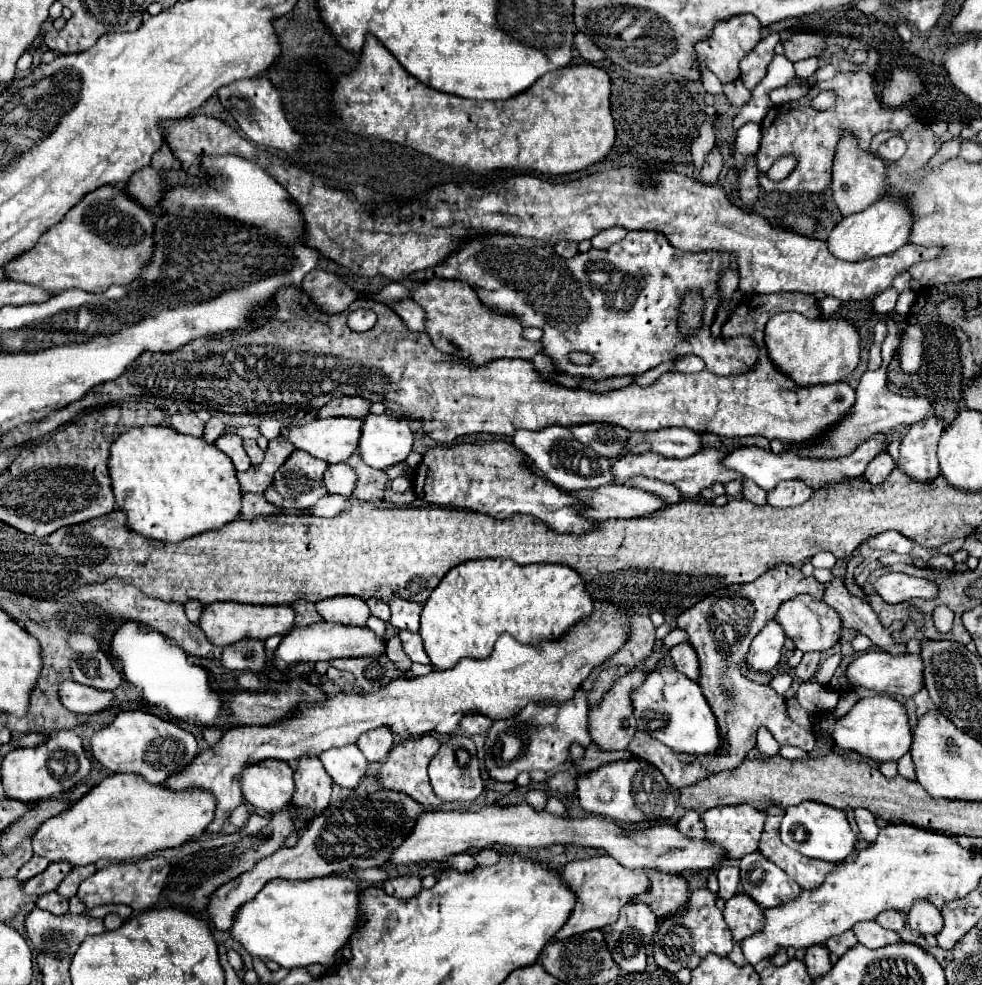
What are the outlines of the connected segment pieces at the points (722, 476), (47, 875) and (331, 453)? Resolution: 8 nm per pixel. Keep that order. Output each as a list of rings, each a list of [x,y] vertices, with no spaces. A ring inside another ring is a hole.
[[[705,448],[699,454],[693,454],[689,458],[665,458],[661,454],[655,452],[645,452],[645,454],[627,454],[621,460],[617,460],[613,464],[613,474],[615,474],[615,484],[625,484],[629,482],[629,478],[633,474],[649,474],[649,478],[657,478],[657,480],[665,480],[665,482],[673,482],[677,486],[677,490],[681,490],[683,498],[699,498],[699,492],[703,488],[709,488],[713,484],[727,484],[731,480],[743,480],[741,474],[737,474],[735,470],[725,470],[725,466],[721,464],[721,460],[725,458],[725,452],[721,450],[713,450],[713,448]]]
[[[51,862],[49,868],[43,874],[37,874],[37,878],[31,878],[23,884],[25,892],[31,896],[41,896],[47,892],[57,890],[57,886],[63,882],[63,878],[73,870],[69,862]]]
[[[323,418],[307,424],[281,428],[281,436],[293,442],[299,450],[309,452],[327,464],[345,462],[359,446],[361,418]]]

